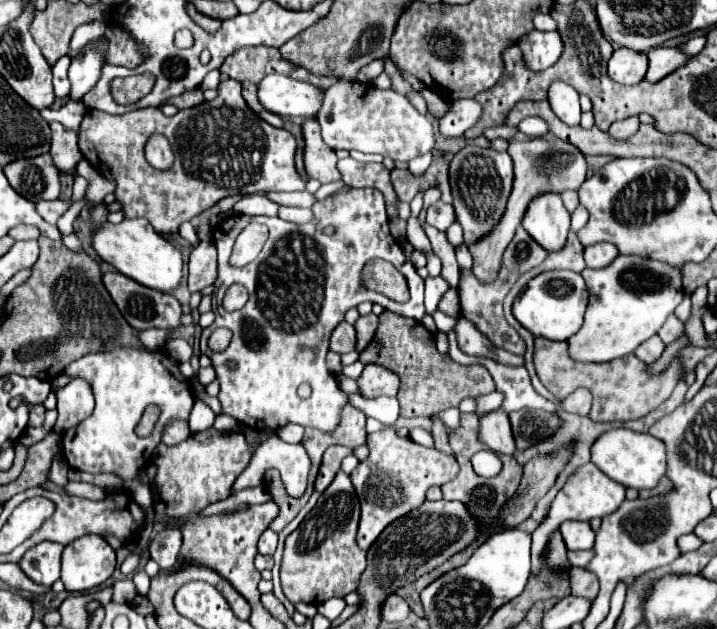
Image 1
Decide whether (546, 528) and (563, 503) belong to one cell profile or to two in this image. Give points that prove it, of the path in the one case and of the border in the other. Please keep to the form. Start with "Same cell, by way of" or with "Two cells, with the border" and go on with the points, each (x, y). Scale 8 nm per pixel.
Same cell, by way of (557, 516)

